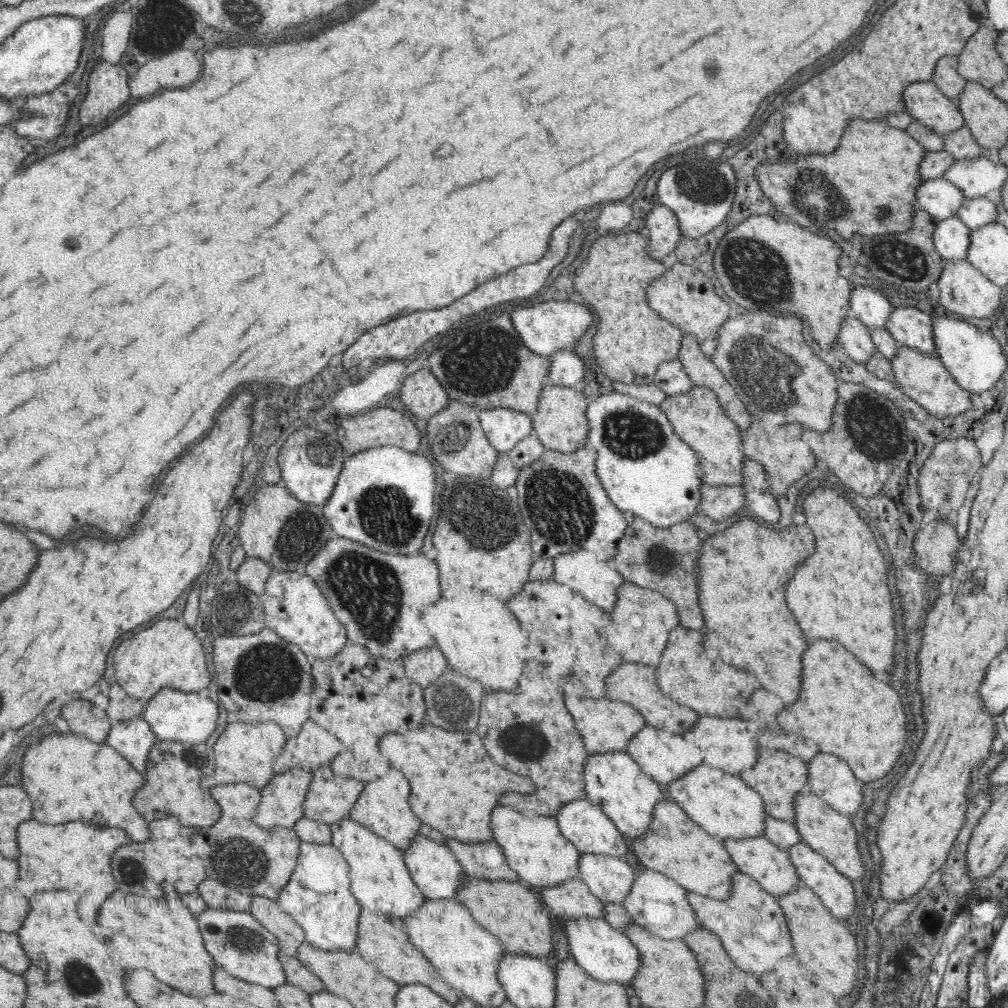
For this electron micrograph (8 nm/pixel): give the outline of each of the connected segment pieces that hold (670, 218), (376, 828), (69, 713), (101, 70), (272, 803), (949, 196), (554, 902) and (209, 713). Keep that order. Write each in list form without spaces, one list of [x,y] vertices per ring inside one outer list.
[[[658,204],[646,216],[645,234],[649,239],[648,253],[657,261],[669,260],[682,238],[678,217],[666,205]]]
[[[391,767],[390,772],[384,774],[382,778],[364,783],[364,788],[362,788],[356,804],[352,806],[349,817],[378,836],[385,838],[401,851],[408,850],[414,836],[419,835],[420,824],[423,823],[410,808],[409,794],[408,779],[404,774],[400,774],[397,768]]]
[[[84,698],[72,699],[61,709],[60,717],[67,721],[73,732],[83,734],[95,743],[106,743],[110,722],[106,711]]]
[[[103,59],[98,61],[88,78],[88,94],[79,107],[80,122],[90,125],[112,118],[131,99],[130,77],[129,70],[123,64],[113,65]]]
[[[300,769],[300,776],[296,776],[296,778],[287,772],[275,773],[272,780],[260,789],[260,804],[253,815],[253,821],[264,829],[272,830],[278,826],[292,829],[298,820],[305,818],[302,802],[305,798],[306,786],[309,786],[310,782],[311,775],[302,774],[302,769]]]
[[[942,177],[920,182],[916,188],[915,204],[935,220],[944,220],[956,215],[964,198],[964,193],[956,185]]]
[[[578,877],[556,886],[544,886],[540,896],[541,901],[552,908],[551,915],[561,920],[580,916],[600,919],[605,912],[605,904]]]
[[[160,688],[150,700],[144,703],[142,718],[148,722],[158,739],[180,741],[196,745],[210,738],[218,722],[218,706],[209,697],[198,693],[186,693],[172,688]]]

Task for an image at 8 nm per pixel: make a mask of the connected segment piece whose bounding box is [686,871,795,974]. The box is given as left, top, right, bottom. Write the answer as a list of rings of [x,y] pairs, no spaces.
[[[739,871],[732,876],[732,894],[728,898],[716,900],[690,891],[686,892],[686,898],[700,926],[720,938],[725,952],[740,968],[754,974],[770,972],[778,960],[795,954],[787,919],[778,898],[764,890],[756,879]]]

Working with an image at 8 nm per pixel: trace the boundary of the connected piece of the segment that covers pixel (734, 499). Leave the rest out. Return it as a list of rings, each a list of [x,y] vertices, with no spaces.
[[[700,484],[701,504],[699,510],[712,520],[721,522],[745,508],[745,491],[742,485],[710,486]]]

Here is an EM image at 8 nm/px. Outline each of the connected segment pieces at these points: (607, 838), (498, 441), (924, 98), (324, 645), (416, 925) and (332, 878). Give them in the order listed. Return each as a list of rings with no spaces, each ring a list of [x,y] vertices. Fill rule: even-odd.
[[[587,798],[584,800],[570,800],[560,806],[556,812],[556,821],[560,827],[560,833],[572,842],[576,848],[584,854],[604,854],[624,859],[628,848],[622,838],[622,833],[614,824],[614,821]]]
[[[478,410],[479,422],[489,444],[500,454],[509,453],[530,433],[533,433],[531,415],[514,410]]]
[[[933,81],[912,82],[903,93],[905,112],[941,135],[964,127],[957,102],[946,98]]]
[[[274,571],[268,577],[264,592],[259,595],[265,614],[265,627],[272,629],[280,638],[295,644],[311,659],[328,659],[336,656],[348,643],[346,629],[334,614],[326,597],[314,579],[303,572]]]
[[[456,898],[425,899],[425,904],[410,917],[404,918],[404,922],[411,944],[430,960],[454,993],[494,1007],[506,1000],[506,993],[497,978],[498,962],[502,960],[505,951],[499,939],[476,922],[469,908]]]
[[[301,841],[297,866],[293,870],[288,882],[278,892],[277,904],[300,926],[305,933],[306,944],[320,948],[324,952],[350,952],[357,946],[359,938],[358,924],[362,908],[356,897],[350,891],[350,877],[348,862],[342,856],[340,849],[332,844],[311,843]]]

